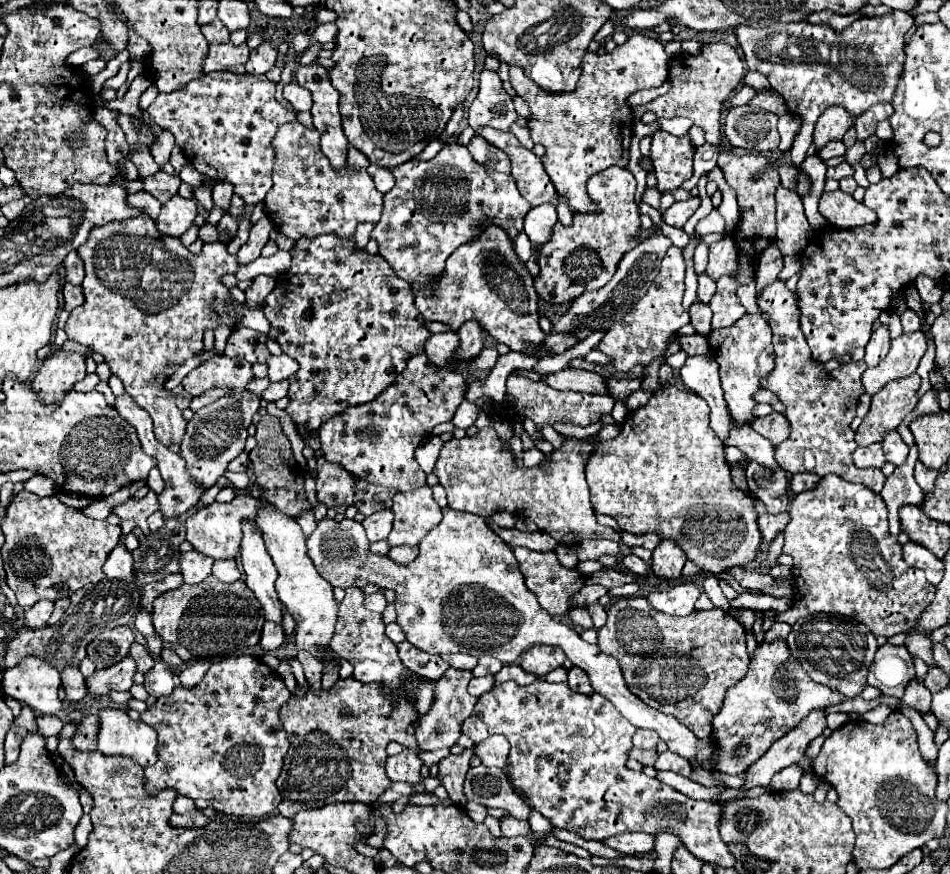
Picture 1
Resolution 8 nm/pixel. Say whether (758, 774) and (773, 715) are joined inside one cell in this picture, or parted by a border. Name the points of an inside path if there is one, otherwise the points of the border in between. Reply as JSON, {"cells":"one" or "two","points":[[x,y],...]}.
{"cells":"two","points":[[744,776],[749,767],[767,753],[777,739],[780,739],[785,733],[797,727],[811,711],[820,709]]}

